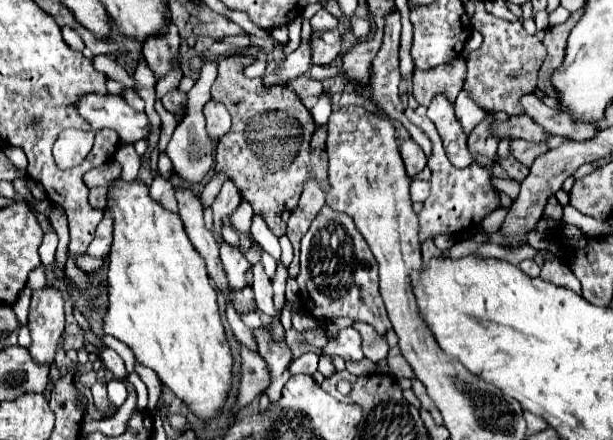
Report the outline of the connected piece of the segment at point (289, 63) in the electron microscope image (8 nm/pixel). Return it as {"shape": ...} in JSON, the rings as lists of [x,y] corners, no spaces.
{"shape":[[[303,21],[303,29],[301,29],[301,45],[281,63],[281,67],[269,75],[263,77],[263,85],[279,85],[279,83],[285,83],[289,79],[295,79],[299,75],[305,75],[313,61],[311,61],[311,25],[309,21]]]}

